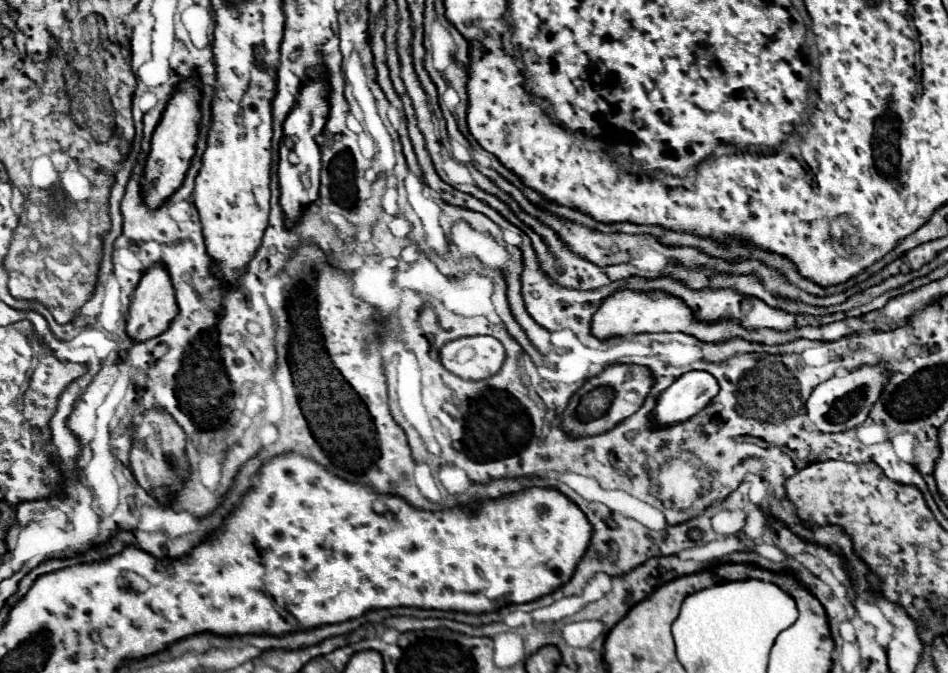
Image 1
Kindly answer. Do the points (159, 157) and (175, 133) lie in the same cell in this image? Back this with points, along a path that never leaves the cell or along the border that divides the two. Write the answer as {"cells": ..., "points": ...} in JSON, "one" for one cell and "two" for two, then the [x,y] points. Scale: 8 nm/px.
{"cells":"one","points":[[163,143]]}

